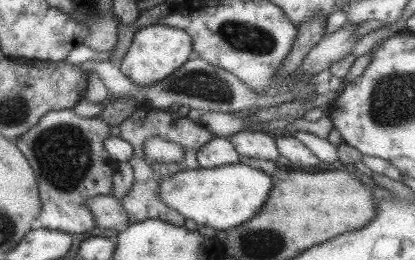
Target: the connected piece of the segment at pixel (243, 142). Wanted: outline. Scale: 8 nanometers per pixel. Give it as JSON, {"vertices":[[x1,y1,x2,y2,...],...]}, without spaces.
{"vertices":[[261,130,257,132,237,132,229,136,235,152,241,157,260,158,263,160,277,160,278,150,275,141]]}

